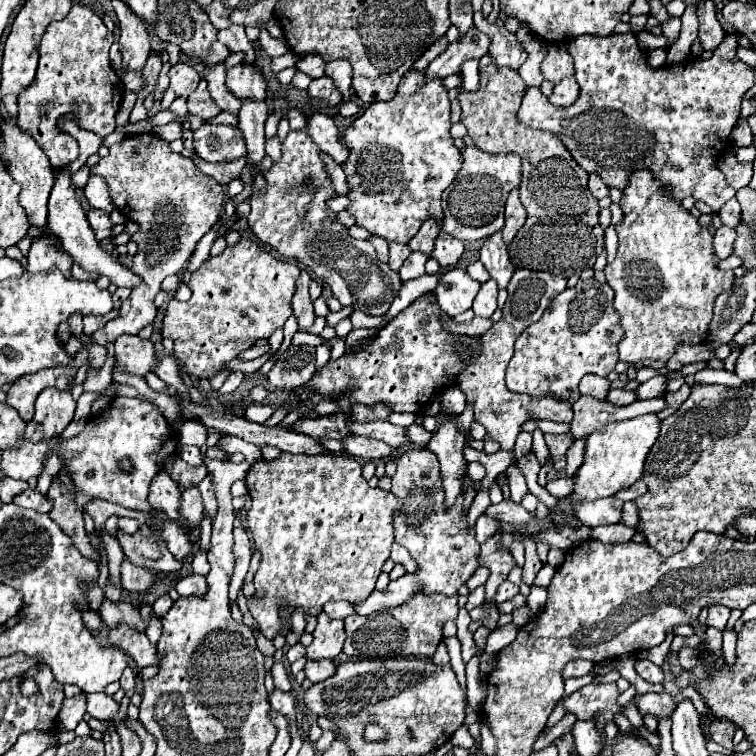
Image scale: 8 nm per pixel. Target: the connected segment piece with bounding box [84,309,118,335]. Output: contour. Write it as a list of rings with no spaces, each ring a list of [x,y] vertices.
[[[112,309],[112,313],[108,313],[108,315],[86,315],[84,317],[84,333],[86,335],[96,333],[98,329],[102,329],[114,317],[118,317],[118,309]]]

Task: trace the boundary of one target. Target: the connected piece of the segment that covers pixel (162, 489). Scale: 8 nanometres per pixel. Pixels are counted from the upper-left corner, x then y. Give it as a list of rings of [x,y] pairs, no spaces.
[[[158,473],[154,477],[154,481],[150,485],[148,501],[156,511],[164,509],[166,517],[170,517],[172,521],[178,521],[182,527],[188,527],[188,523],[178,513],[180,511],[180,491],[178,491],[178,485],[170,479],[170,475]]]

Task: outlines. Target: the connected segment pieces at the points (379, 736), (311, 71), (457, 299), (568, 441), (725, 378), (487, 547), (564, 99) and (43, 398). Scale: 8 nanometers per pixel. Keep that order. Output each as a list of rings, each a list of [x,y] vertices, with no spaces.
[[[368,723],[366,729],[364,729],[364,741],[368,741],[368,743],[372,743],[372,741],[382,743],[382,741],[386,741],[386,733],[376,723]]]
[[[302,55],[302,57],[298,57],[298,69],[302,71],[302,73],[306,73],[308,77],[314,77],[314,79],[318,79],[318,77],[322,77],[324,75],[324,59],[320,57],[320,55]]]
[[[452,269],[440,277],[434,295],[438,299],[440,309],[454,317],[472,307],[478,289],[480,283],[470,279],[470,275],[464,269]]]
[[[548,433],[546,435],[546,443],[550,447],[552,453],[552,467],[560,473],[566,467],[566,451],[572,445],[574,439],[570,433],[556,434]]]
[[[710,368],[703,369],[703,383],[721,384],[728,387],[744,386],[744,382],[734,372]]]
[[[502,529],[502,531],[498,531],[494,537],[490,537],[480,547],[478,561],[480,561],[482,567],[488,567],[490,569],[490,577],[488,577],[488,581],[484,585],[487,603],[489,603],[492,597],[495,597],[498,585],[502,581],[506,581],[510,569],[516,565],[516,561],[510,557],[510,551],[508,551],[508,545],[510,545],[508,535],[510,535],[510,531]]]
[[[564,77],[564,81],[560,81],[552,95],[550,95],[550,103],[552,105],[560,105],[560,107],[568,107],[576,101],[578,97],[578,83],[574,77]]]
[[[44,389],[36,399],[36,413],[30,423],[26,423],[26,439],[32,443],[46,441],[48,437],[60,435],[74,417],[76,401],[70,391]]]

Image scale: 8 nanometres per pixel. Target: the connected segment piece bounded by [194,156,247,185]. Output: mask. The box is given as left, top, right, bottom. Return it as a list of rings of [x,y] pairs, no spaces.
[[[196,157],[194,161],[196,161],[196,165],[198,165],[198,169],[200,169],[202,173],[214,177],[214,179],[216,179],[218,183],[222,183],[222,185],[228,185],[232,179],[236,179],[236,177],[240,175],[240,171],[242,171],[247,164],[247,157],[236,159],[232,161],[232,163],[216,163],[216,165],[212,165],[212,163],[208,163],[208,161],[200,159],[200,157]]]

